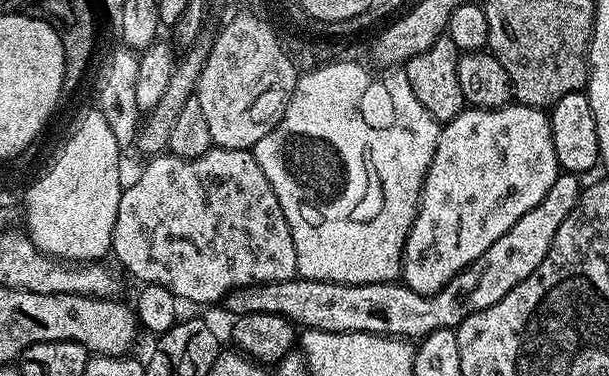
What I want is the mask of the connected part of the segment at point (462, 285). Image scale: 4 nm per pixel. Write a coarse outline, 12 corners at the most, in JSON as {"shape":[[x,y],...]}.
{"shape":[[584,183],[544,201],[435,295],[401,281],[236,287],[231,316],[421,341],[496,305],[548,257]]}

